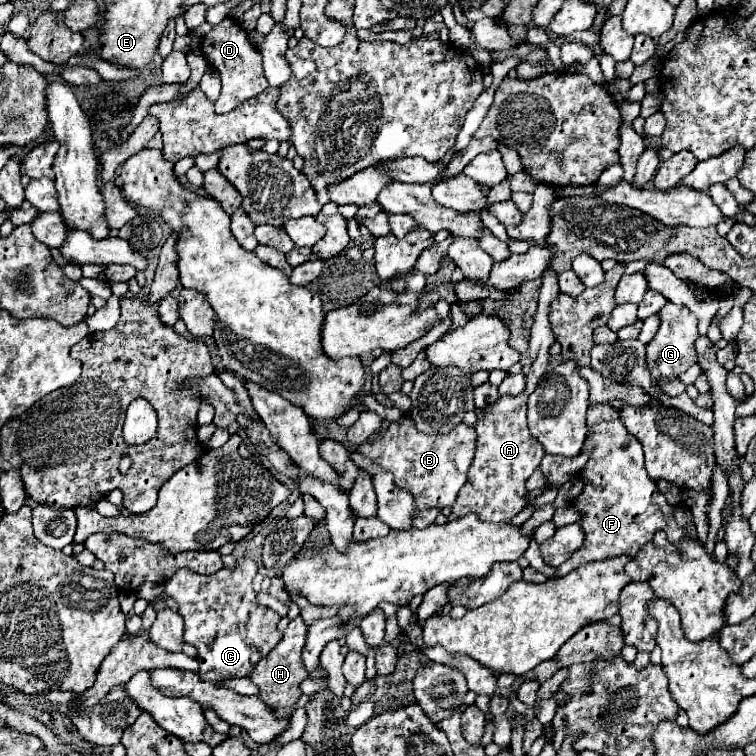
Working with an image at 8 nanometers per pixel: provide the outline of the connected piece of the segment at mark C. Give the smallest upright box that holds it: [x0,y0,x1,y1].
[153,558,281,682]

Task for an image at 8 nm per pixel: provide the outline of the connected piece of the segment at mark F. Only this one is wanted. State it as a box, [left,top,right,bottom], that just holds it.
[557,404,683,576]

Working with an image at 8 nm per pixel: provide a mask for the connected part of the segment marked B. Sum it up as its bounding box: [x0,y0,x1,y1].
[359,418,475,510]

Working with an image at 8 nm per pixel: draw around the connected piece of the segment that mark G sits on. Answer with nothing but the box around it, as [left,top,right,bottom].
[647,302,699,388]

